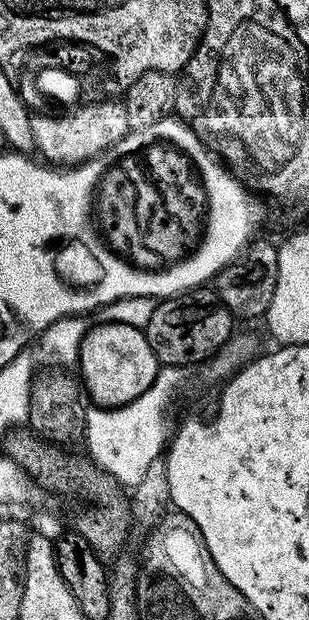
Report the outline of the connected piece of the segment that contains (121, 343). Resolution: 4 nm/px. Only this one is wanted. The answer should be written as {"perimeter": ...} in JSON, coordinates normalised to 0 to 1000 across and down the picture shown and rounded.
{"perimeter":[[[314,521],[288,527],[259,553],[256,611],[269,631],[301,653],[330,658],[392,658],[469,635],[492,626],[492,618],[524,592],[518,581],[485,565],[485,552],[466,544],[463,534],[405,523]]]}

